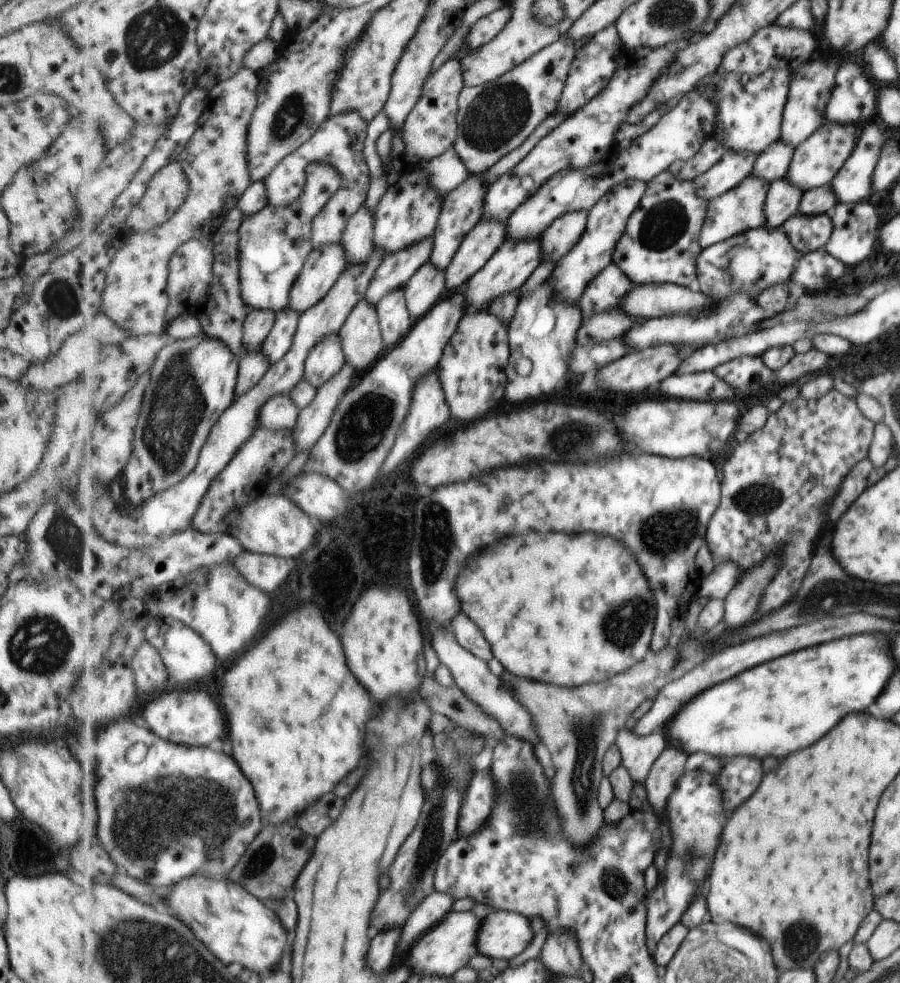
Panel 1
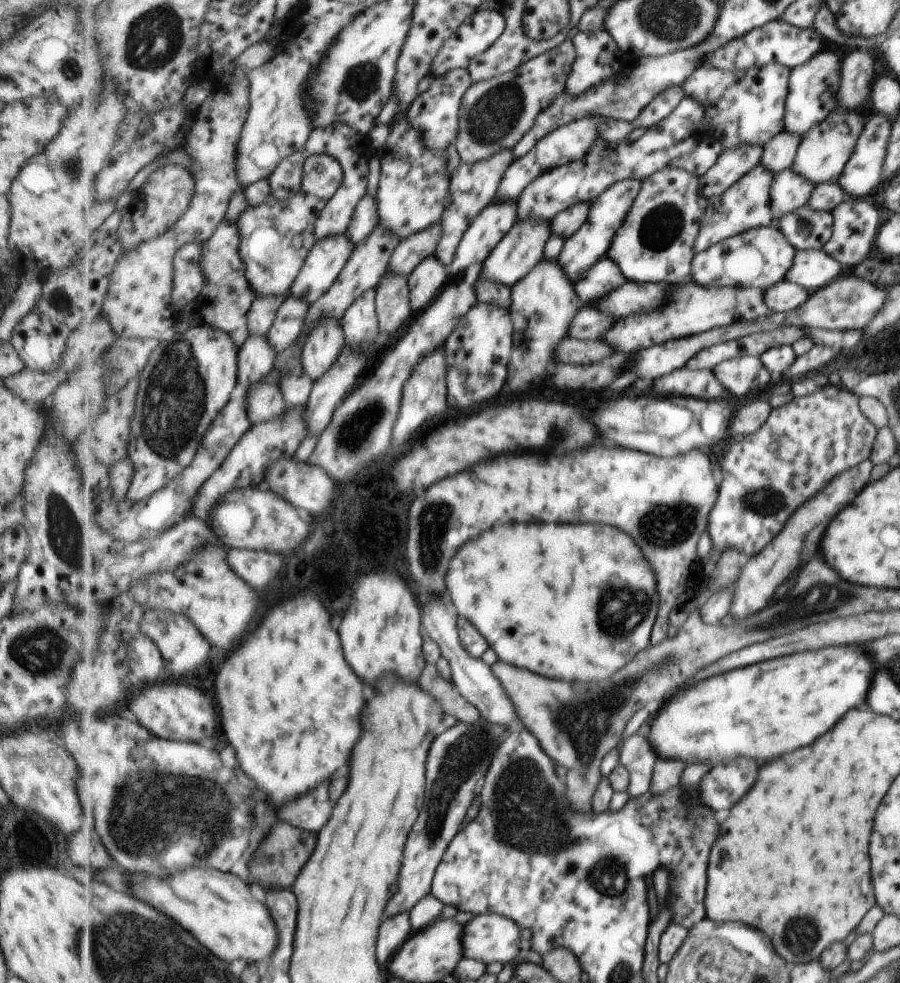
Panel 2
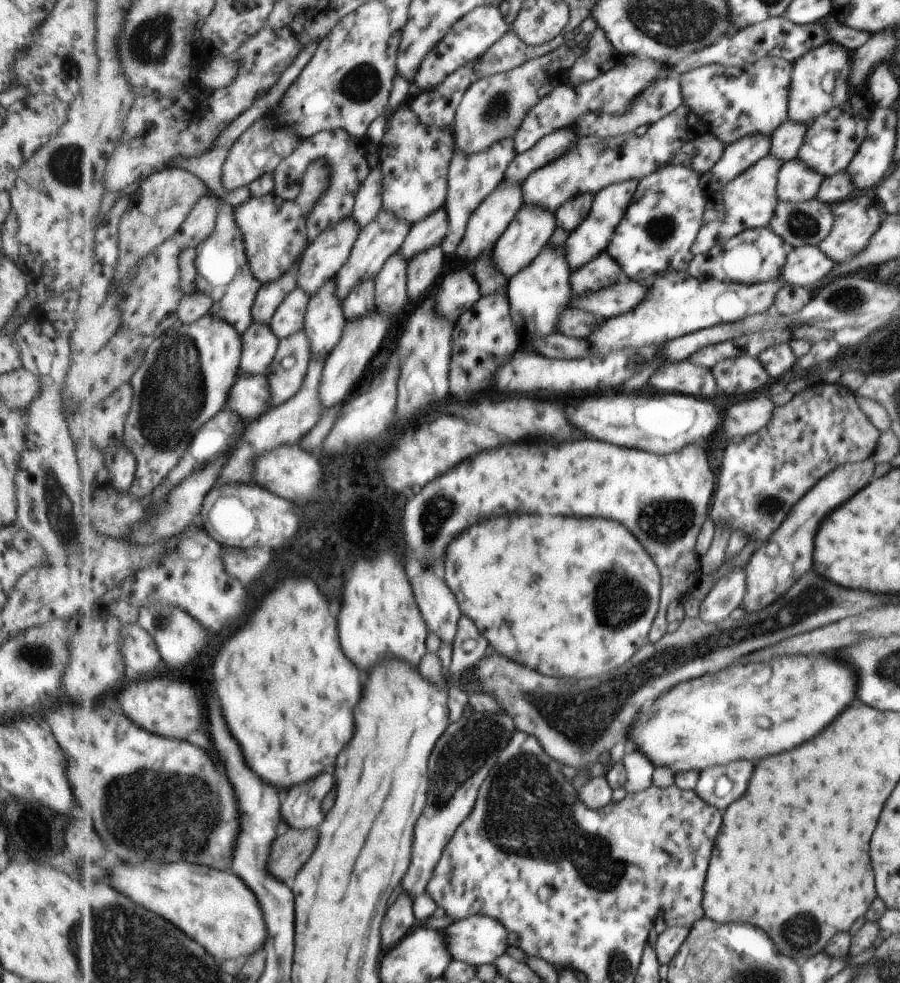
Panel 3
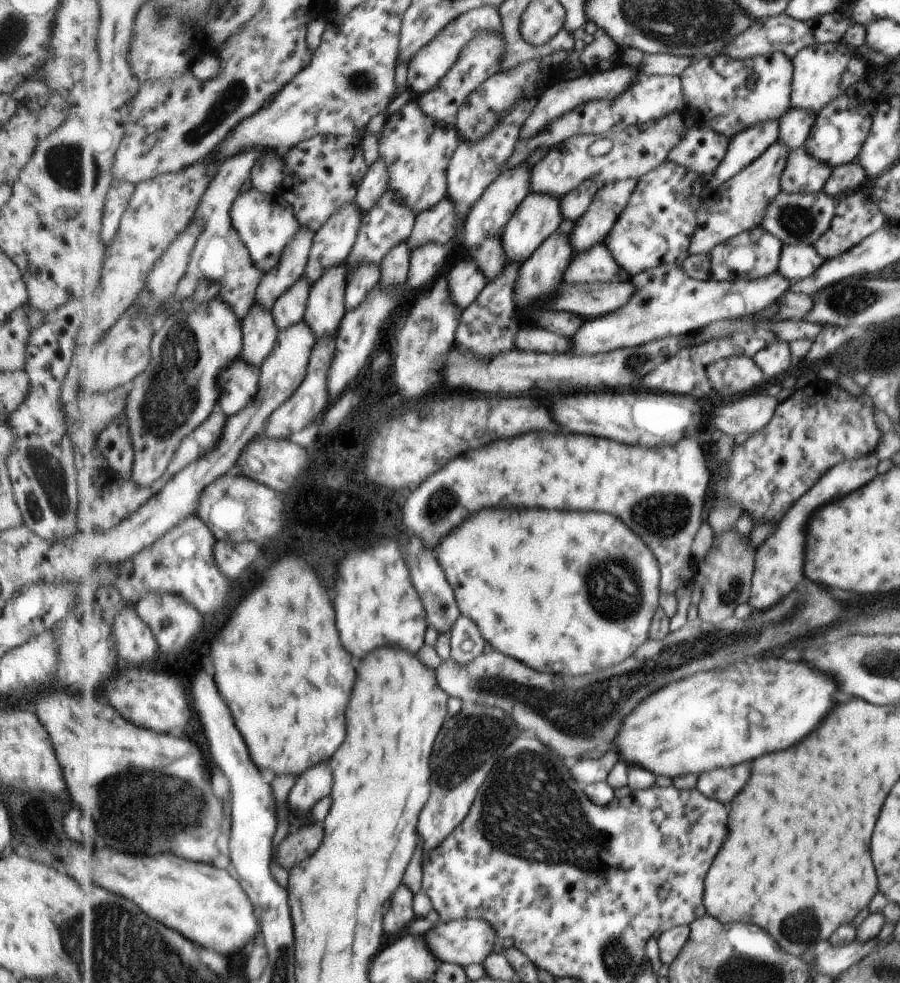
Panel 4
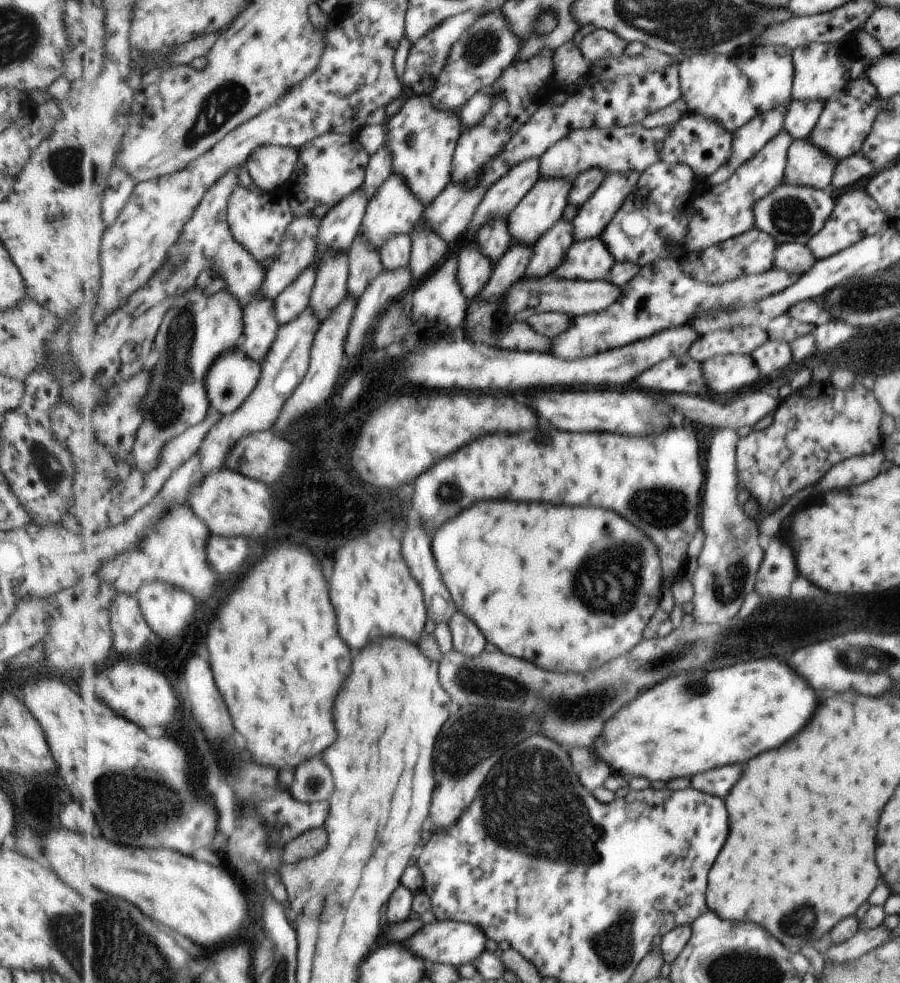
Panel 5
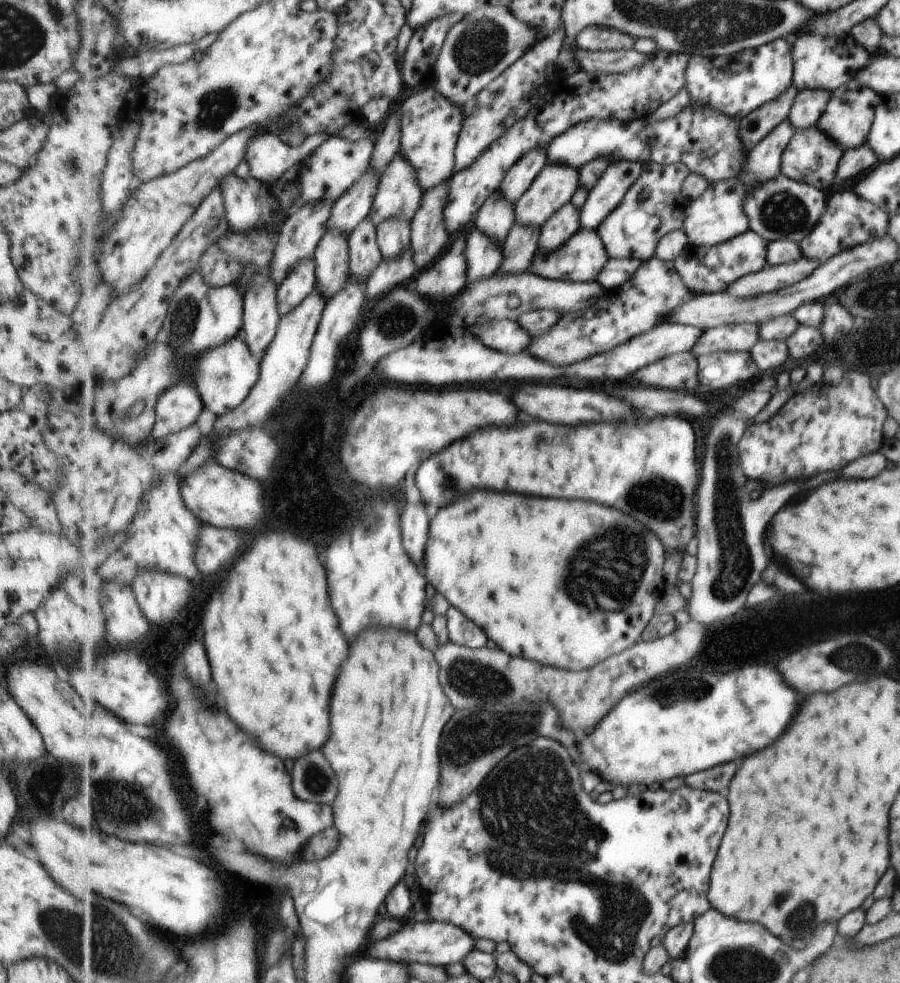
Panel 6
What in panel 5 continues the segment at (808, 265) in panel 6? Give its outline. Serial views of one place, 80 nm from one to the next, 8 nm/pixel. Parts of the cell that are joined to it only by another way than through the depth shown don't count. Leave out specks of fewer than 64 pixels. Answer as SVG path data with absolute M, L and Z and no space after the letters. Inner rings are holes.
M669 257L659 259L653 265L641 267L641 272L633 278L635 282L630 282L627 288L623 288L621 300L617 300L603 312L573 318L573 324L569 326L569 330L559 334L559 338L553 338L551 352L559 358L575 360L587 354L595 354L599 350L621 348L637 340L651 338L662 330L690 324L703 310L713 311L715 308L715 311L718 311L719 307L726 309L733 305L761 300L787 288L802 275L797 271L771 268L765 273L743 275L727 284L711 286L711 284L695 282L693 278L683 274L679 264L680 259Z

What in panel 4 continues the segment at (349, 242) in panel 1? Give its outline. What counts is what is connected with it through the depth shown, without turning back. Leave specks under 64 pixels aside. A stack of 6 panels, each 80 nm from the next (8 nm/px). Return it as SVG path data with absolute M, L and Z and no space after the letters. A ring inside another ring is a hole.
M381 156L370 166L358 190L356 202L362 210L362 216L368 215L375 204L390 188L390 170Z

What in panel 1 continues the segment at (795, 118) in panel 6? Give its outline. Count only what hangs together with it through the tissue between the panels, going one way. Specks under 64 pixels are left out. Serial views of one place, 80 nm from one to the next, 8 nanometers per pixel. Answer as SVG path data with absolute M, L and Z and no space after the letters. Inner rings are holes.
M779 138L756 156L750 174L763 179L767 184L785 177L794 148L792 144L785 144Z

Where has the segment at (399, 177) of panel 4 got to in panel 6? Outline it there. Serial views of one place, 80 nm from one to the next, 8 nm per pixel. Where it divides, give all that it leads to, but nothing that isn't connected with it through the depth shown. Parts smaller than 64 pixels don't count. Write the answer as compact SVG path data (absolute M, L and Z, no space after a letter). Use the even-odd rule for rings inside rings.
M435 85L418 89L398 108L402 116L401 154L415 167L420 185L426 193L431 187L453 176L465 114L462 107L448 99Z

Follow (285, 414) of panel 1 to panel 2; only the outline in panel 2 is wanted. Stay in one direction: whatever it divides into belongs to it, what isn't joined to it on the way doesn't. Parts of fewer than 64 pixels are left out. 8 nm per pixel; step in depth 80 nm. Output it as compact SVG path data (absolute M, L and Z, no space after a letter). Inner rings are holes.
M265 378L252 384L247 392L247 414L253 425L280 417L289 408L279 385Z

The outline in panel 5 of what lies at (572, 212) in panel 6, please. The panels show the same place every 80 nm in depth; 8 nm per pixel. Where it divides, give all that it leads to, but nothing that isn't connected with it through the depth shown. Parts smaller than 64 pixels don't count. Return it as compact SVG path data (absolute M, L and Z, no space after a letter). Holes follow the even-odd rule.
M561 218L553 229L543 233L543 236L534 248L534 255L527 269L527 277L542 279L552 272L564 261L567 251L576 241L575 227L572 222Z

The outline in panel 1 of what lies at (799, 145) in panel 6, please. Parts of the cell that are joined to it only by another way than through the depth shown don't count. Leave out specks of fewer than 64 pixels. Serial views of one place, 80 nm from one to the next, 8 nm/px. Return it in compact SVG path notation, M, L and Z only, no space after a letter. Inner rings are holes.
M785 177L768 184L763 203L763 214L767 228L780 227L783 222L798 212L803 191L791 184Z

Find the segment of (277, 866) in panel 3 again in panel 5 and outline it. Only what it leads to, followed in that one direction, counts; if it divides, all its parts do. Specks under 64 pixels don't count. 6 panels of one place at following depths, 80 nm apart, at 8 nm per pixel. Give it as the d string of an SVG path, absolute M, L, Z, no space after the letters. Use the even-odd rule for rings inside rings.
M325 828L308 830L281 849L281 861L295 864L307 858L315 858L325 848L327 848L327 830Z

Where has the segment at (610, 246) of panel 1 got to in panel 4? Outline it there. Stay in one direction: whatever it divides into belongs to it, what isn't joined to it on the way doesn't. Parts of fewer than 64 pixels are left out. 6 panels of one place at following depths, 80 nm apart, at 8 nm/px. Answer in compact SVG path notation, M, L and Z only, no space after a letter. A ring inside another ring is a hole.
M630 178L602 185L583 218L573 225L570 239L575 252L605 243L618 218L630 204L638 184L638 179Z

